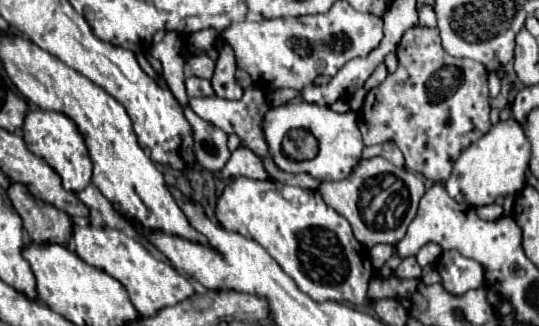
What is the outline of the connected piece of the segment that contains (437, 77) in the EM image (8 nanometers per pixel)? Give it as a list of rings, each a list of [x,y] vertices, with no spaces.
[[[413,26],[407,30],[397,46],[399,68],[385,78],[379,88],[367,92],[363,108],[358,116],[358,126],[366,146],[383,144],[387,140],[395,142],[405,156],[405,168],[423,174],[425,178],[445,182],[451,174],[453,162],[459,154],[483,134],[489,132],[489,88],[487,88],[487,70],[483,64],[465,58],[449,56],[441,42],[437,28]]]

